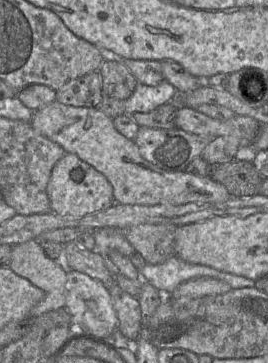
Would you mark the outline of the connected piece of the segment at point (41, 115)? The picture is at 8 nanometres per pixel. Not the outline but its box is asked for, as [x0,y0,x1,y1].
[30,101,232,205]

